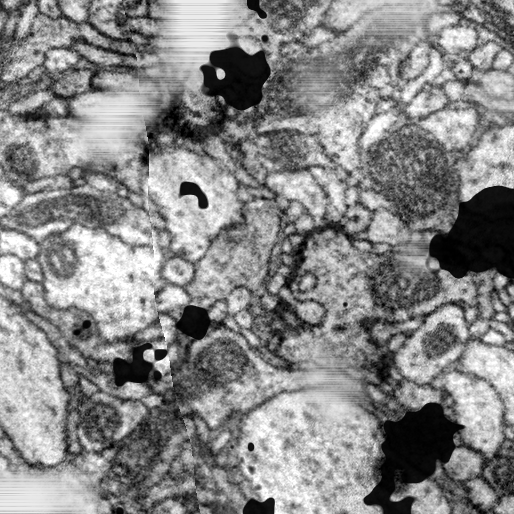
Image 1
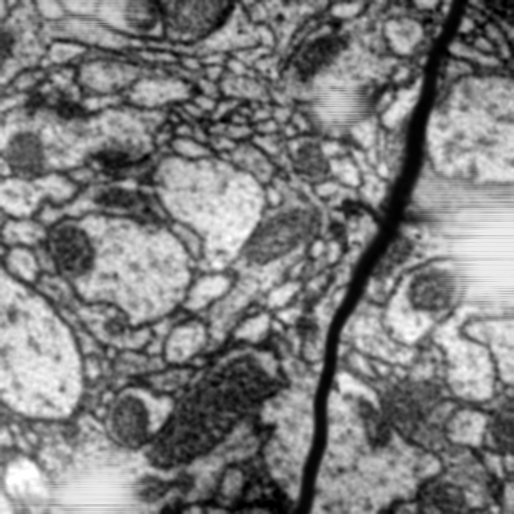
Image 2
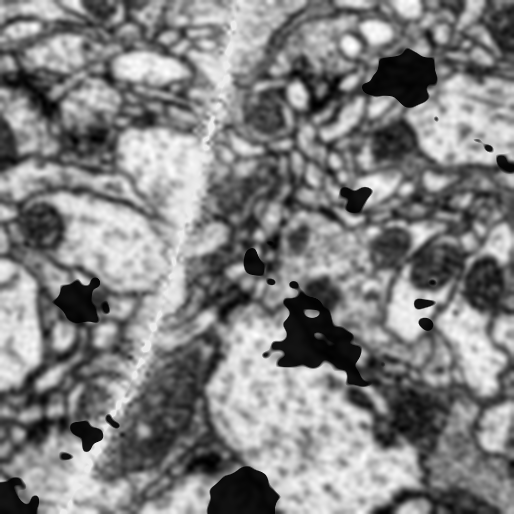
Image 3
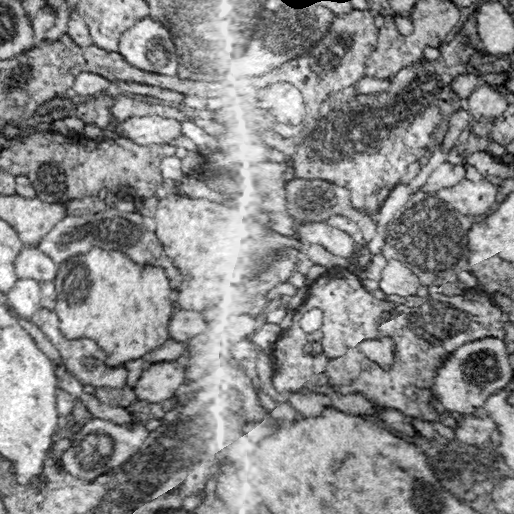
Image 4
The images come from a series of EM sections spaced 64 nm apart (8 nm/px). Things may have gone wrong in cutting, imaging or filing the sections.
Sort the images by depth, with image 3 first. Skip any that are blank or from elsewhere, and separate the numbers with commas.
3, 2, 4, 1

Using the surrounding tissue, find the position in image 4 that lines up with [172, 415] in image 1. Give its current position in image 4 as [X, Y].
[179, 440]

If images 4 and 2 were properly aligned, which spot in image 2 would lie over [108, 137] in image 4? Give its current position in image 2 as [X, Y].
[91, 106]

